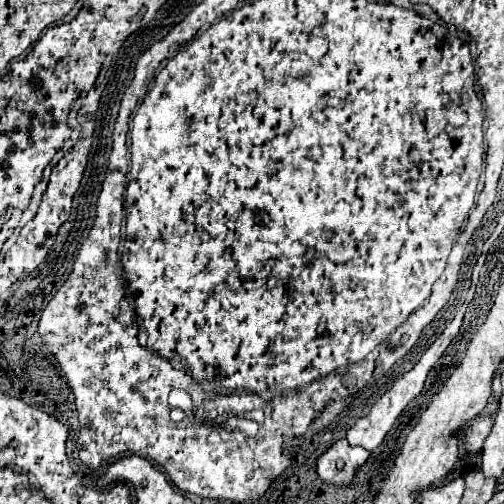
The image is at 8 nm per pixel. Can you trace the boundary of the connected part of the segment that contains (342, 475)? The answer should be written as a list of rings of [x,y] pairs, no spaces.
[[[346,438],[334,442],[320,458],[318,458],[318,476],[334,486],[350,484],[356,476],[356,464],[362,466],[368,460],[370,452],[360,446],[350,446]]]

